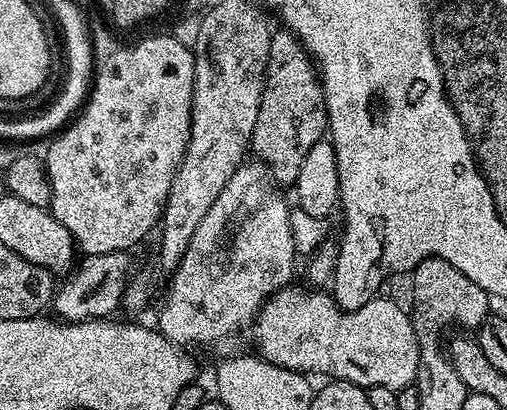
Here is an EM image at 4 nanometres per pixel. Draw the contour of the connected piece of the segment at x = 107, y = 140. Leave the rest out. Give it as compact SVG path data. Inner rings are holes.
M150 35L144 36L143 41L130 45L127 49L118 49L102 66L97 66L92 78L92 88L89 91L88 100L84 108L77 114L75 125L67 124L55 136L54 142L44 152L44 164L46 174L50 180L50 207L64 227L74 236L74 244L83 254L104 255L108 251L120 251L121 253L133 250L133 245L138 245L150 232L155 232L156 226L162 220L162 208L166 206L166 200L172 187L172 179L182 162L182 156L186 154L186 144L190 138L190 116L192 115L192 99L194 98L194 54L192 49L184 46L174 36L167 35L155 40Z

